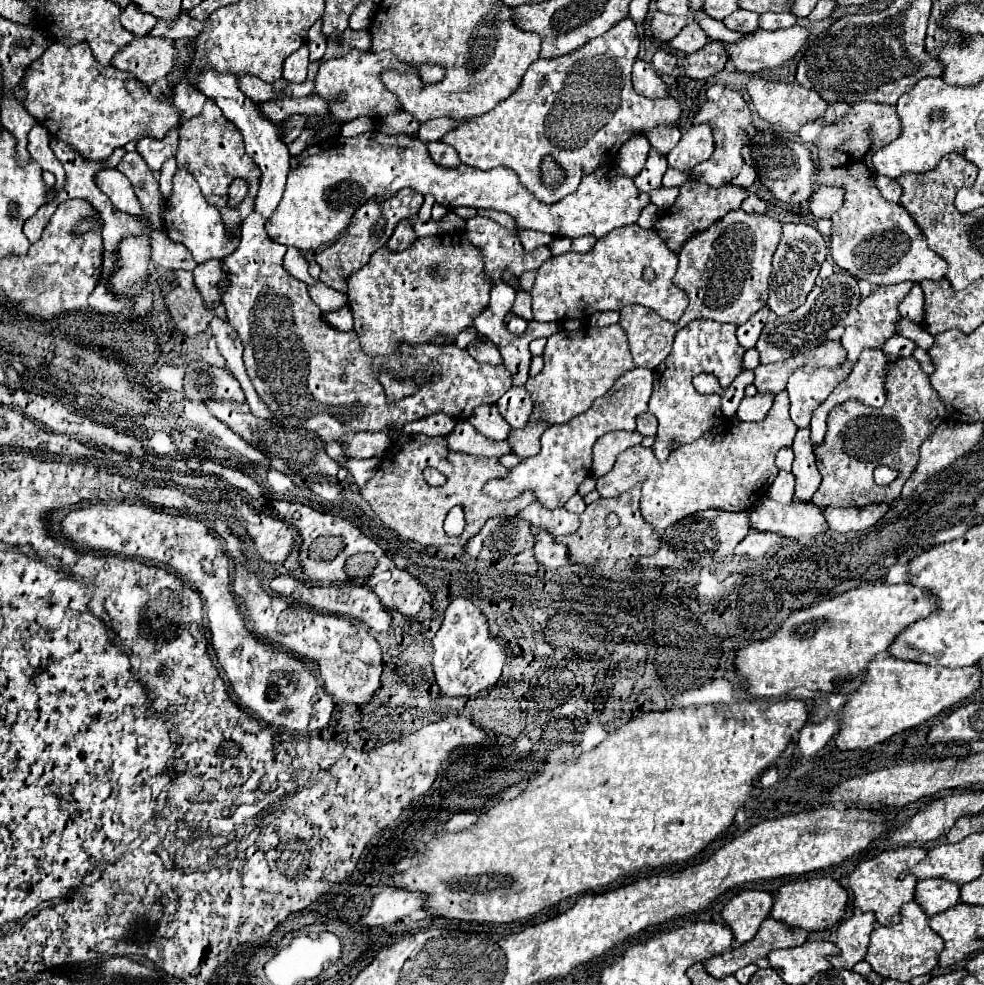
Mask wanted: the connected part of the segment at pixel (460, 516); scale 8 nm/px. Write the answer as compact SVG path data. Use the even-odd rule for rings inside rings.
M460 506L452 508L444 521L444 530L449 536L457 537L465 528L465 517Z

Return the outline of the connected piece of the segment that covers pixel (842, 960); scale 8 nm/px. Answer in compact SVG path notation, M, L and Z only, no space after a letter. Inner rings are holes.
M857 912L855 916L843 920L837 928L837 946L841 948L839 956L829 958L835 968L853 968L867 954L869 936L877 924L875 914Z

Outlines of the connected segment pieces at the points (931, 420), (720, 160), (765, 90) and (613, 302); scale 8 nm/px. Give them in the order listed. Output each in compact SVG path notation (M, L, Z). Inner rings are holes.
M899 358L891 368L887 382L887 404L883 408L863 406L863 402L849 400L829 414L825 444L817 448L817 468L823 476L821 486L813 494L813 504L819 508L849 508L867 504L891 504L899 498L903 484L917 470L919 448L937 426L948 419L945 404L933 390L929 376L921 372L915 358ZM877 466L897 468L899 476L887 486L879 486L873 480L873 470Z
M715 84L707 88L707 100L701 106L701 110L697 112L697 116L693 118L693 124L709 124L713 130L713 138L715 138L715 152L709 160L697 164L691 172L691 182L705 182L713 188L717 186L727 186L731 184L731 180L739 174L739 170L743 168L745 160L743 160L743 148L747 146L749 134L747 134L747 126L753 122L751 120L751 110L747 106L747 102L743 100L743 96L727 86Z
M747 74L749 80L747 80L747 94L751 96L759 116L767 122L771 122L773 126L781 128L781 130L787 130L791 134L797 134L801 130L801 126L805 124L811 124L819 118L825 116L829 104L819 96L815 94L813 90L807 90L799 84L787 84L787 82L773 82L761 74Z
M639 224L623 226L621 230L613 230L613 234L597 240L593 250L585 254L565 252L551 256L541 264L531 290L533 318L539 322L587 320L595 312L641 304L659 312L665 320L677 322L689 304L687 294L679 286L673 286L677 262L677 254L669 250L657 230L645 230ZM645 268L655 272L653 282L643 280Z

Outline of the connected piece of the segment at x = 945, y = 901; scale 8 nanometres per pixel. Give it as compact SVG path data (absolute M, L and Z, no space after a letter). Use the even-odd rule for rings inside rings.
M943 878L919 880L915 890L915 900L925 908L925 914L935 916L959 904L959 884Z

